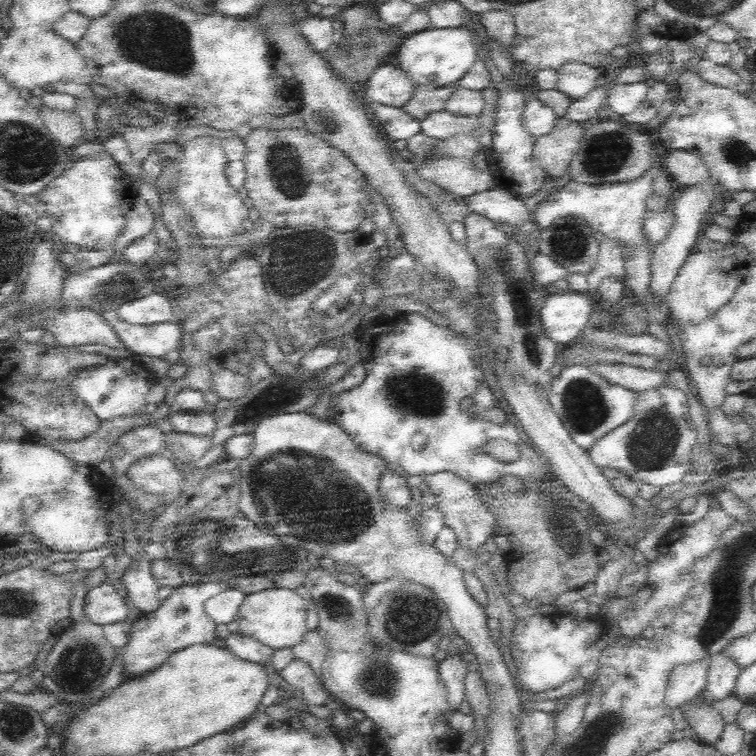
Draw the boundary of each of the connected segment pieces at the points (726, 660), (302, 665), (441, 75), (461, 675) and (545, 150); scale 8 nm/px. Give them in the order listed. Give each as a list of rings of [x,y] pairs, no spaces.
[[[726,654],[712,656],[706,686],[702,690],[702,702],[716,702],[724,700],[726,696],[732,696],[740,670],[742,668],[738,668],[738,664],[730,656]]]
[[[294,660],[280,674],[290,686],[302,690],[302,698],[308,702],[308,706],[310,704],[324,706],[328,700],[332,700],[330,692],[324,688],[320,676],[310,668],[308,662]]]
[[[444,28],[444,30],[422,30],[414,36],[406,38],[400,44],[398,52],[398,64],[408,74],[408,78],[420,88],[420,86],[450,86],[458,84],[458,80],[470,70],[470,66],[478,60],[476,50],[482,48],[482,44],[476,40],[472,28]]]
[[[462,654],[448,656],[446,660],[440,662],[440,678],[448,690],[448,704],[456,712],[460,704],[466,700],[466,674],[468,674],[468,662],[462,658]]]
[[[540,90],[538,92],[538,100],[542,100],[542,104],[546,104],[548,108],[554,108],[554,114],[560,116],[560,118],[556,120],[554,128],[546,136],[540,136],[534,142],[534,164],[538,168],[542,168],[548,174],[548,178],[554,178],[554,176],[566,178],[566,172],[570,168],[570,162],[574,160],[574,156],[580,150],[580,142],[582,142],[582,136],[584,136],[586,126],[584,124],[578,124],[578,122],[572,122],[570,118],[566,118],[568,106],[572,104],[572,98],[566,96],[564,92],[560,92],[560,90]]]

